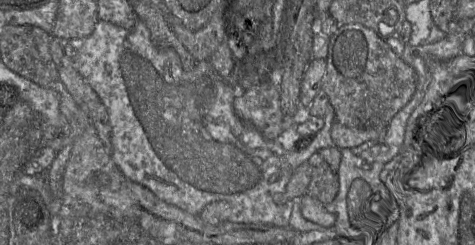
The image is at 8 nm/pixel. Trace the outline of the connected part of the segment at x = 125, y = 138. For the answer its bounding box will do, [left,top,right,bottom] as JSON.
[74,20,314,227]

